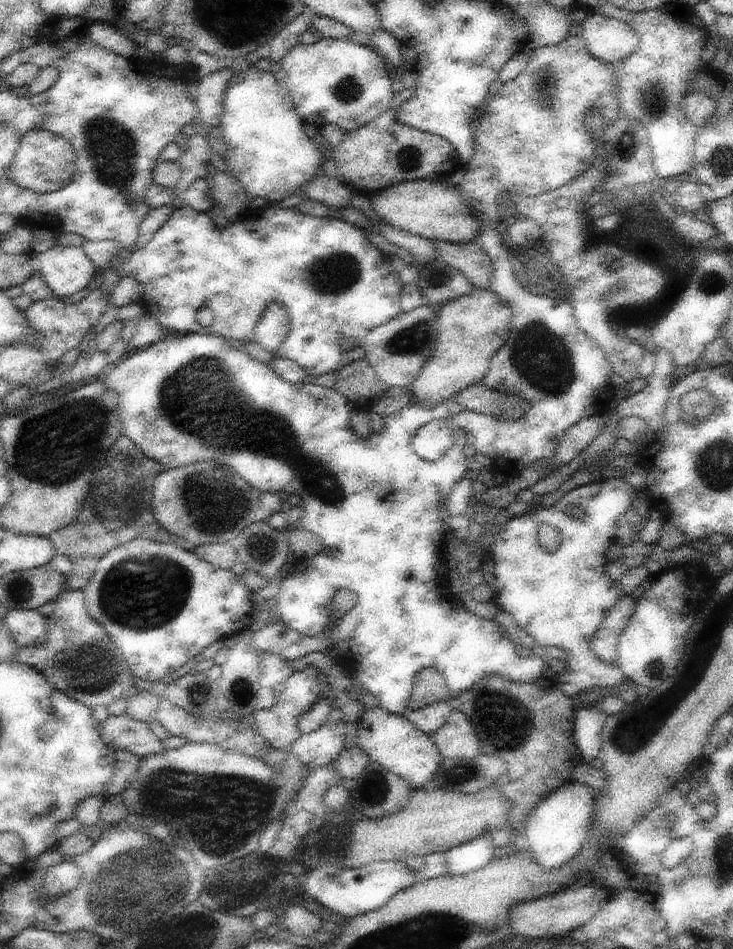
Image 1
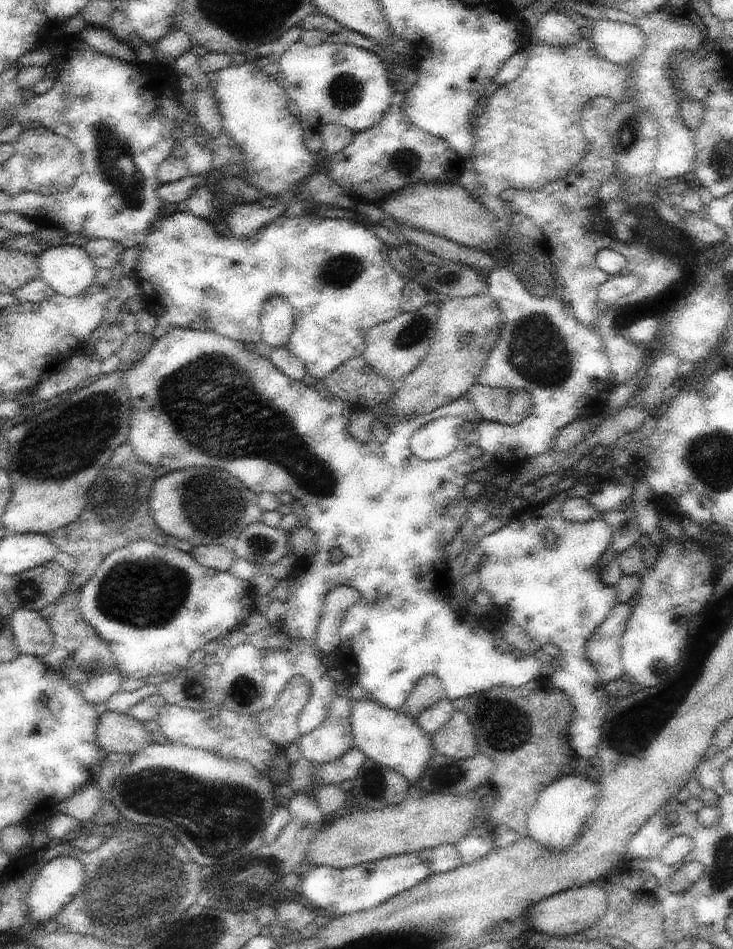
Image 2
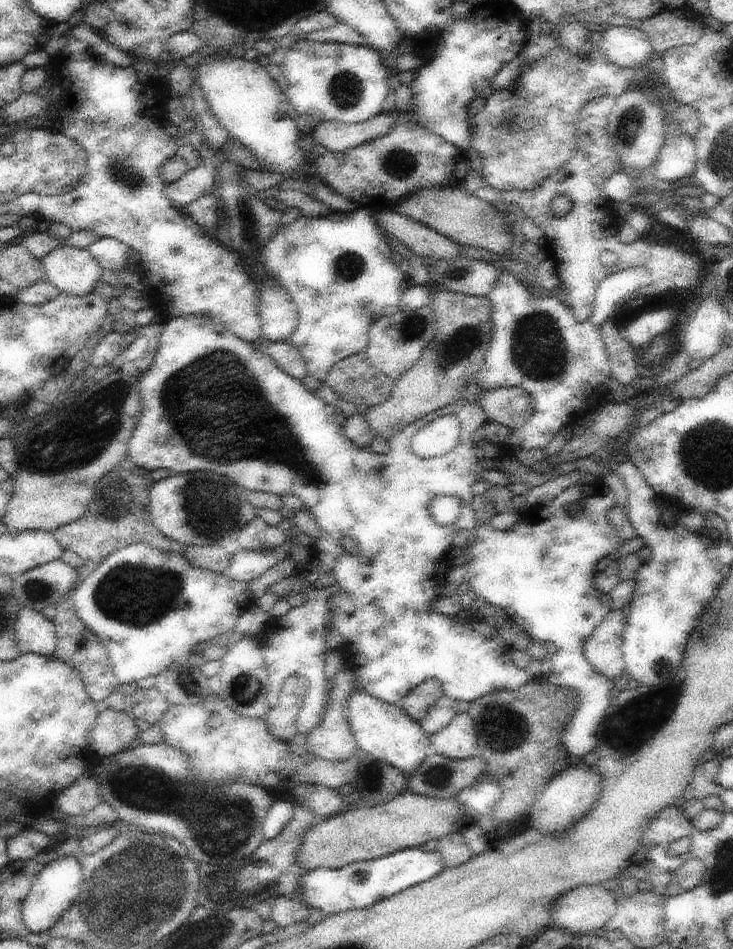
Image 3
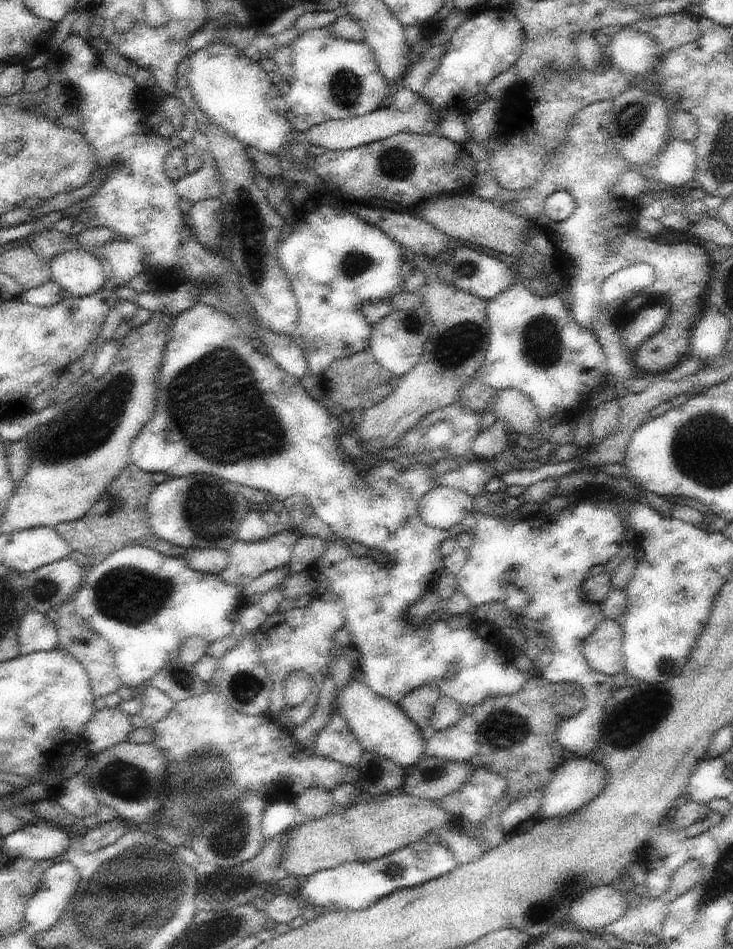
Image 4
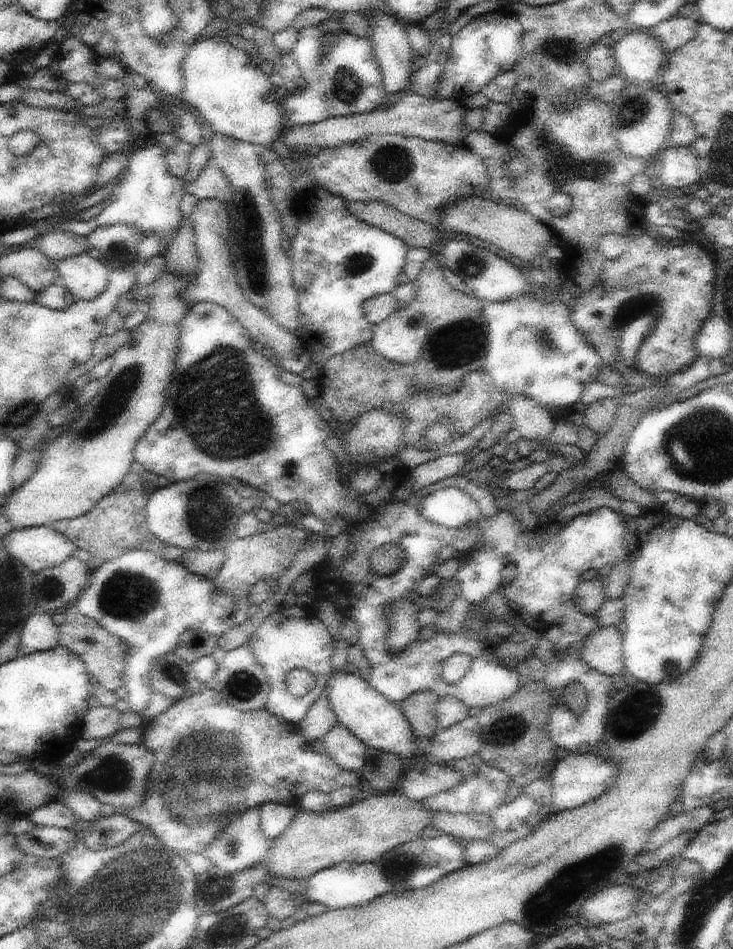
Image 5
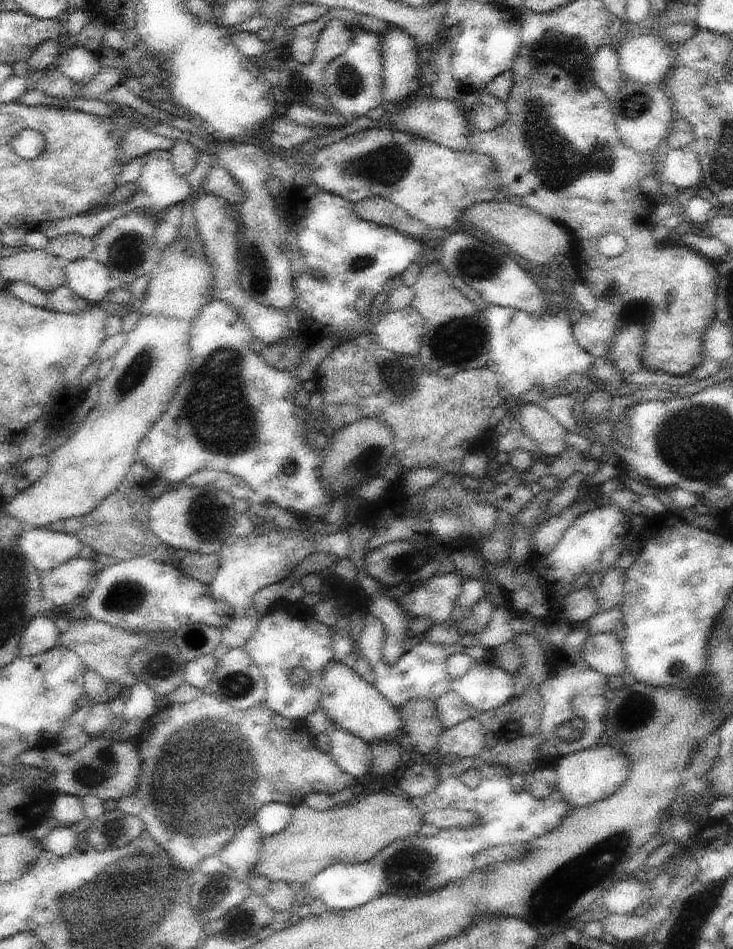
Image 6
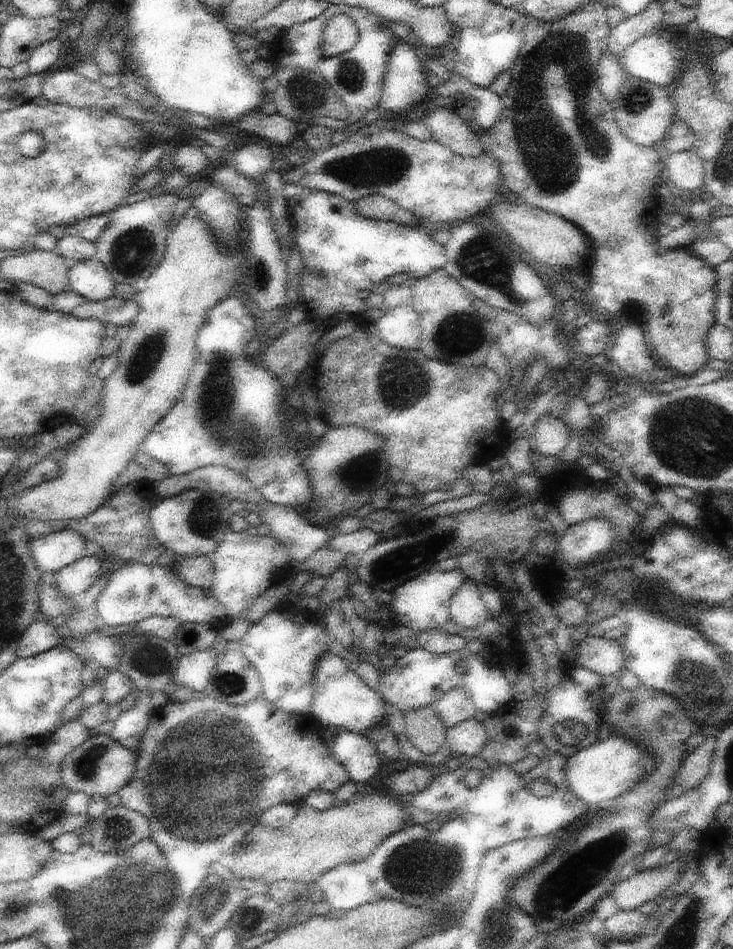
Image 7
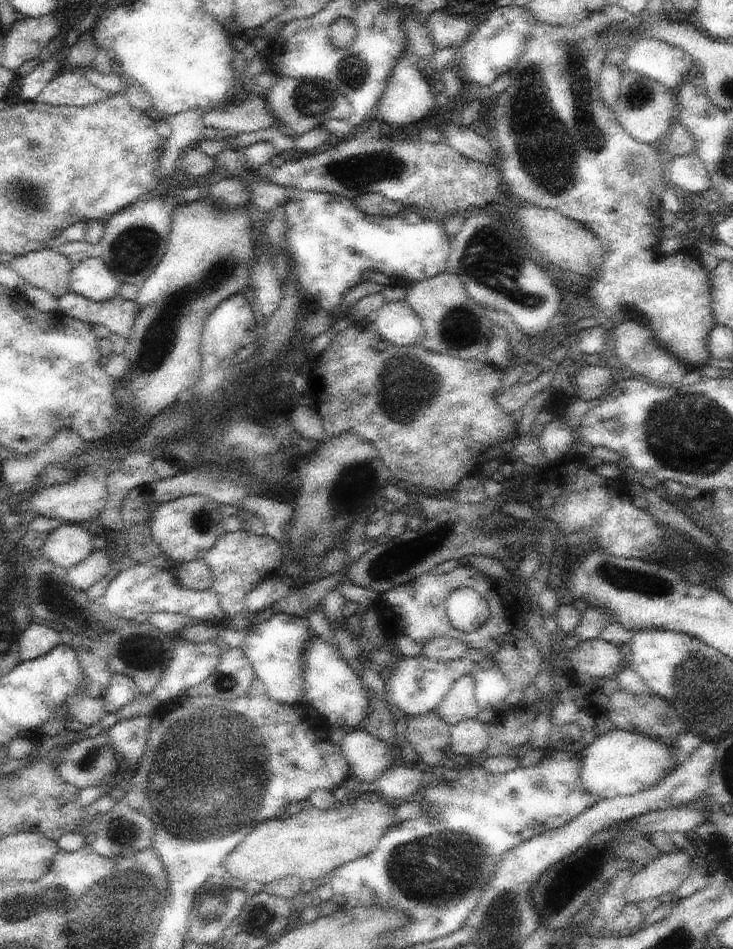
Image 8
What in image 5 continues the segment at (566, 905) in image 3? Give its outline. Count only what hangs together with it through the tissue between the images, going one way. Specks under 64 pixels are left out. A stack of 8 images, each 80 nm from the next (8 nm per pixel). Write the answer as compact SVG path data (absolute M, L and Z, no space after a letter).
M636 885L606 887L583 903L578 917L580 921L594 922L591 926L602 926L604 923L628 918L634 913L638 900L645 898L646 896Z

